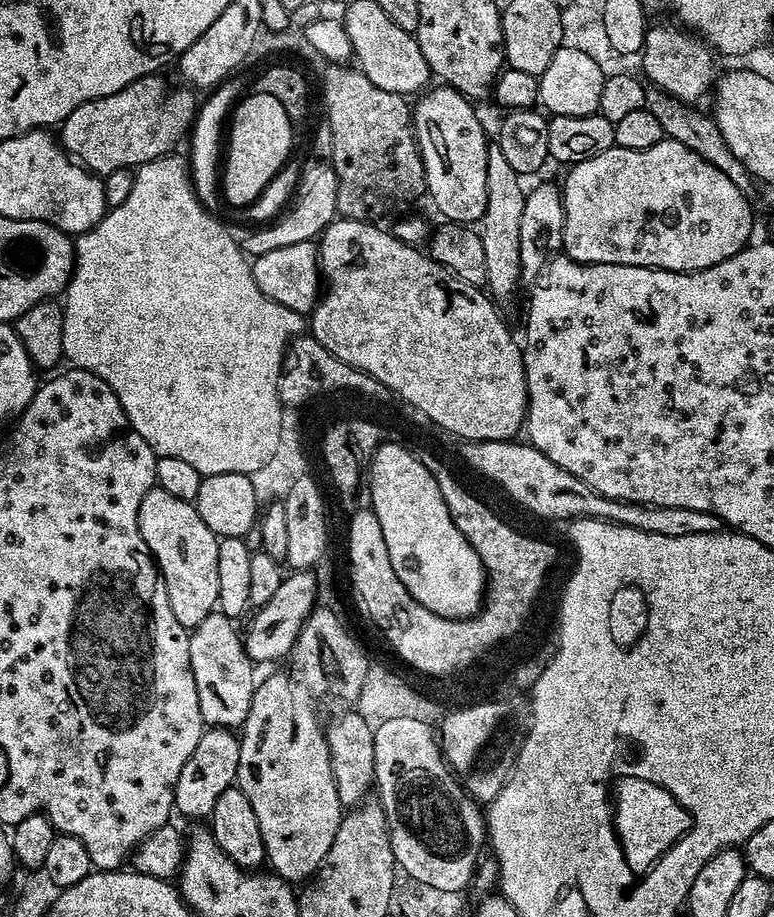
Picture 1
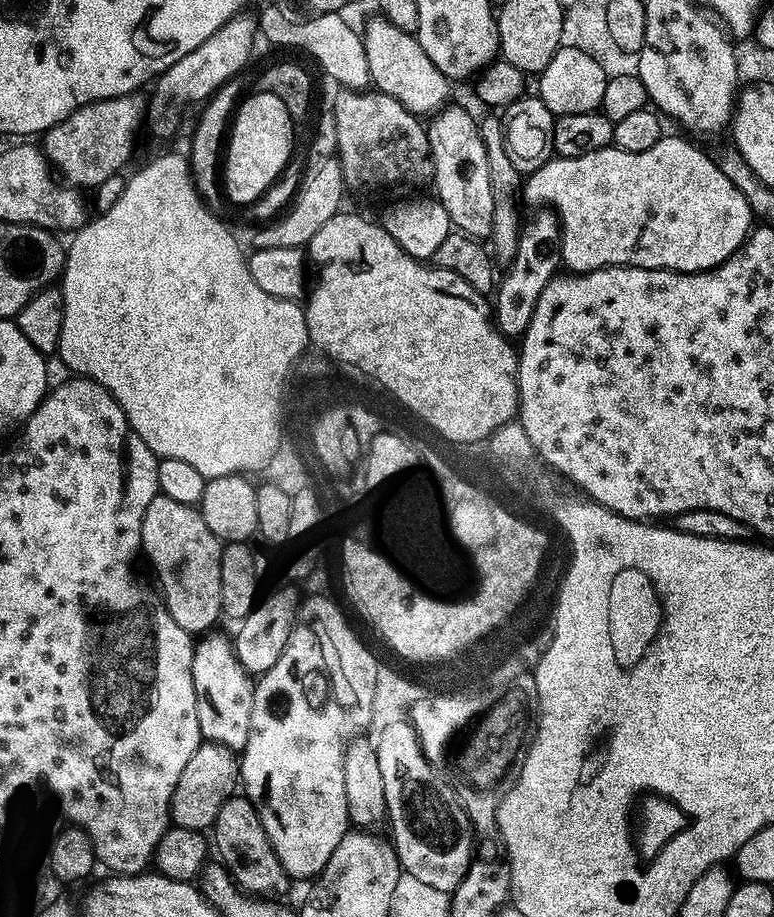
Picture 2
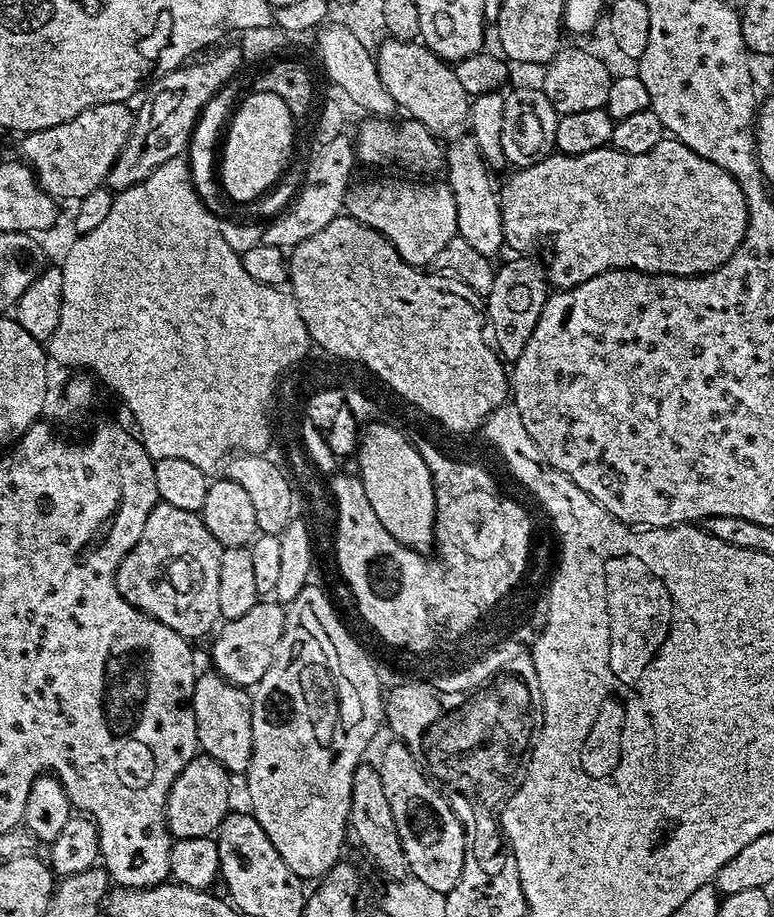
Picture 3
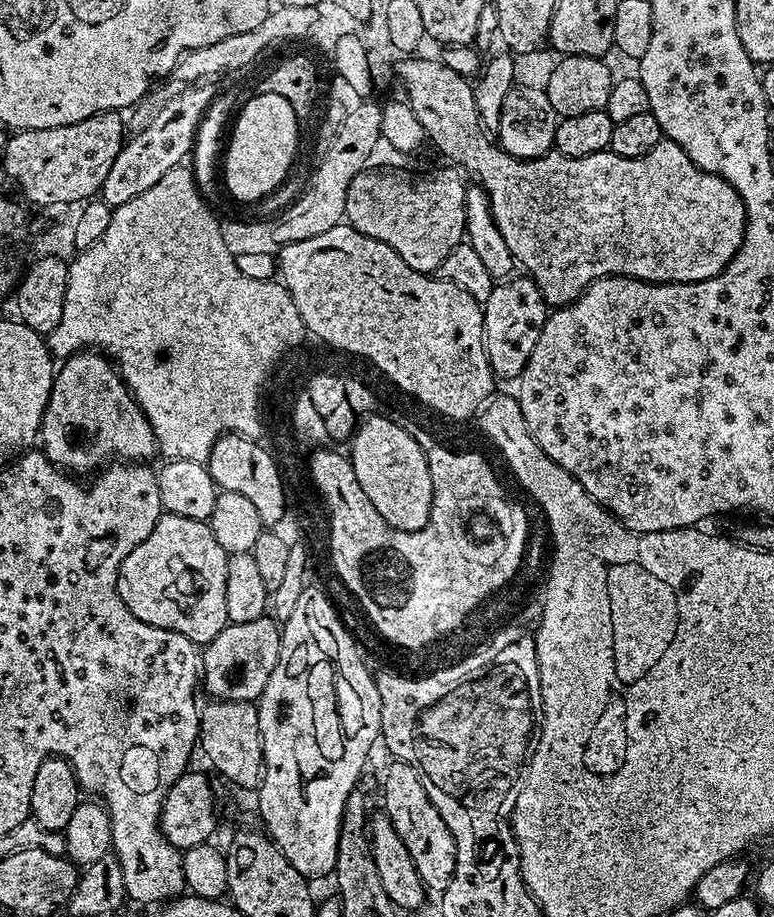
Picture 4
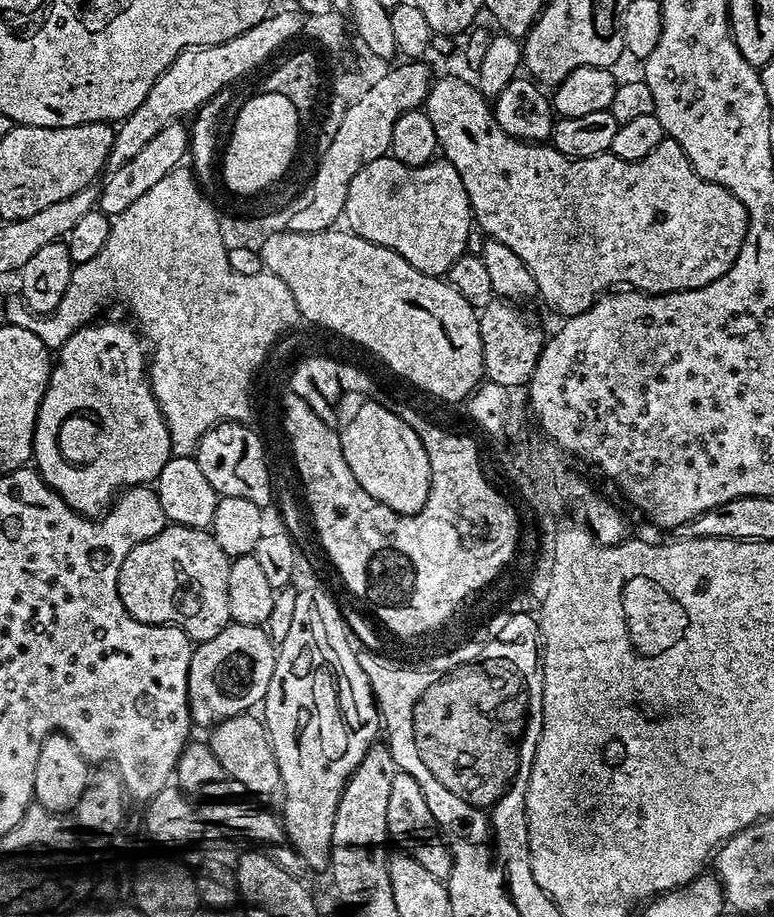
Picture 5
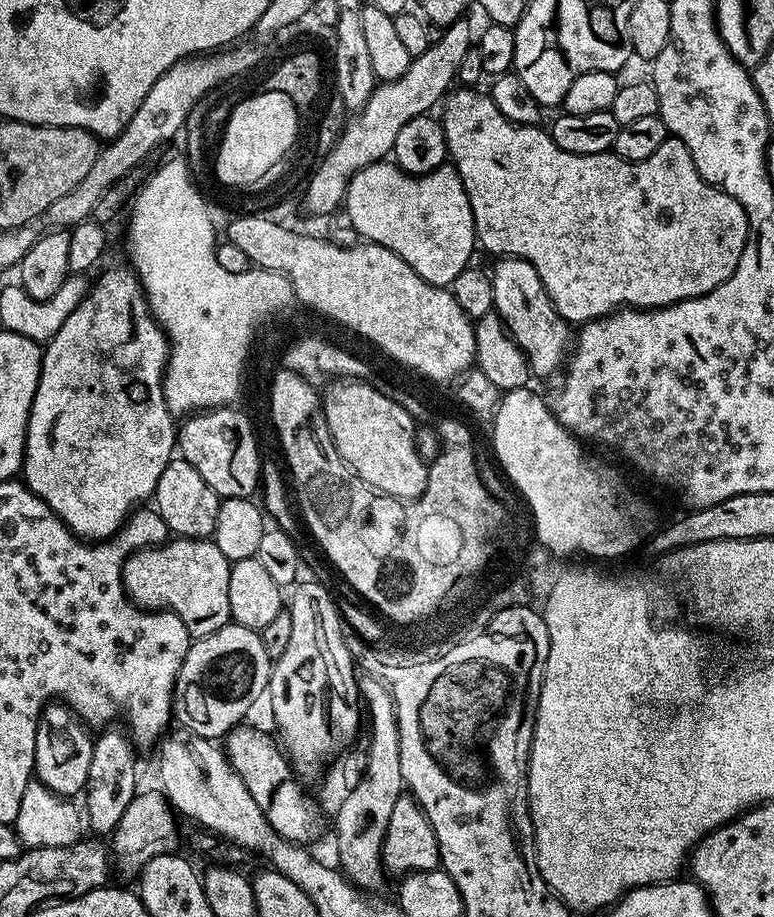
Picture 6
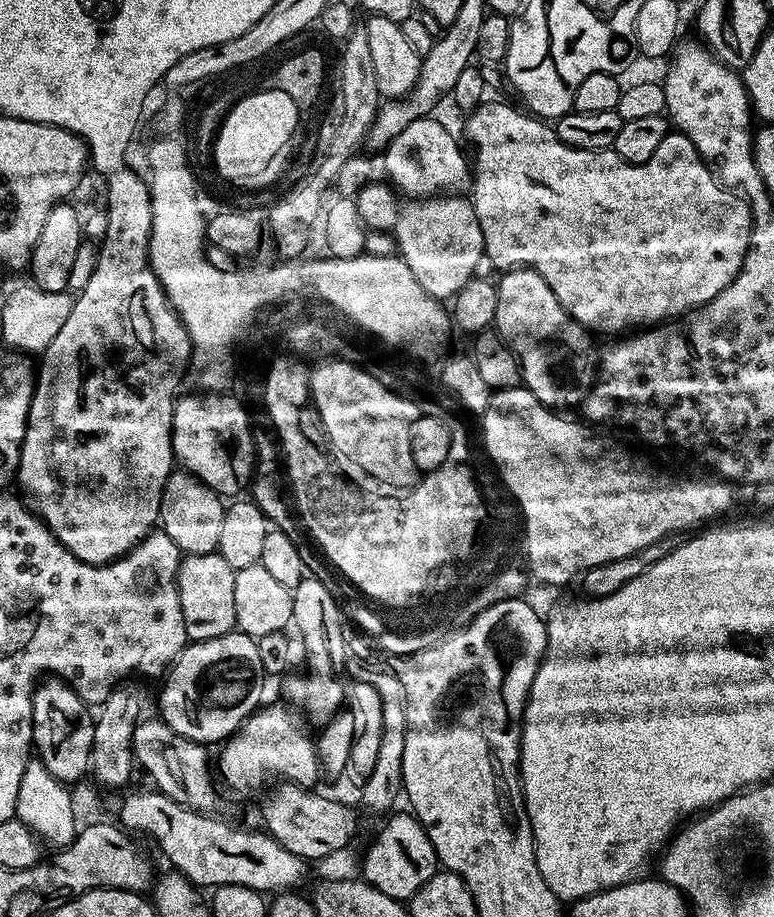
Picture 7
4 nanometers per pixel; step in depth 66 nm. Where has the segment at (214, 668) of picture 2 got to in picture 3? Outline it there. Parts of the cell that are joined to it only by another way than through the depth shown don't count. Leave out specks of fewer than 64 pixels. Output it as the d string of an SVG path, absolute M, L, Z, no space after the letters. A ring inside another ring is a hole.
M215 671L197 675L192 709L199 751L214 758L230 774L247 773L252 762L252 698L237 684L229 684Z

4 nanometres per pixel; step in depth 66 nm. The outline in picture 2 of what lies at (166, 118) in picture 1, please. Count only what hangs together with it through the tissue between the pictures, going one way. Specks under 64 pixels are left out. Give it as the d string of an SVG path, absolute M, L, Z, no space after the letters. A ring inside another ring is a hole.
M140 94L115 96L113 100L95 100L93 104L87 104L85 108L79 108L77 112L70 114L61 124L55 124L49 132L43 133L42 151L47 156L48 163L69 185L95 190L102 182L106 182L106 178L117 175L121 171L120 167L131 158L132 151L136 148L136 139L140 136L140 124L142 128L145 120L146 100Z

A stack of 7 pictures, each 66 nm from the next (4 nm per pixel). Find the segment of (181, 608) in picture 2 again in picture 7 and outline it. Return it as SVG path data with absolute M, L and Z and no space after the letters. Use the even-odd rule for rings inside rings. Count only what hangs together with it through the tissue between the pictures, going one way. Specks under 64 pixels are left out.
M219 551L203 552L201 556L185 555L178 565L178 591L180 605L184 611L184 620L194 633L196 640L206 640L210 636L225 636L236 628L236 615L234 614L234 569L228 565L226 558L220 556Z

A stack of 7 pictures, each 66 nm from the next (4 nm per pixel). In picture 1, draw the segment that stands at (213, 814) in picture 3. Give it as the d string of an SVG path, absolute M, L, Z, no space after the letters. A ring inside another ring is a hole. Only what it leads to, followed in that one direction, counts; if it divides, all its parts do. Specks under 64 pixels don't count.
M209 727L205 730L202 738L198 738L198 746L194 746L194 754L190 754L186 766L182 766L182 774L178 774L175 811L184 816L211 817L218 794L237 783L239 761L240 738L233 729Z

